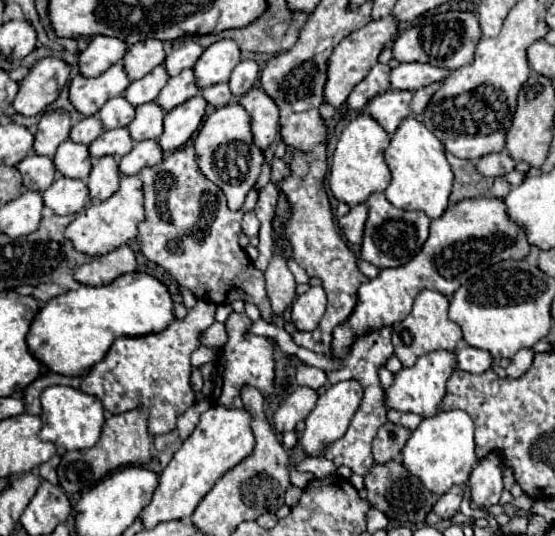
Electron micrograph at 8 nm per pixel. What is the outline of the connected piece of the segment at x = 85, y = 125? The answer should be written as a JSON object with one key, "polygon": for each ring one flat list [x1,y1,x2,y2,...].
{"polygon":[[87,116,87,118,79,120,79,122,73,126,69,138,71,138,73,142,91,144,103,130,105,130,105,128,103,128,103,122,101,122,97,116]]}

